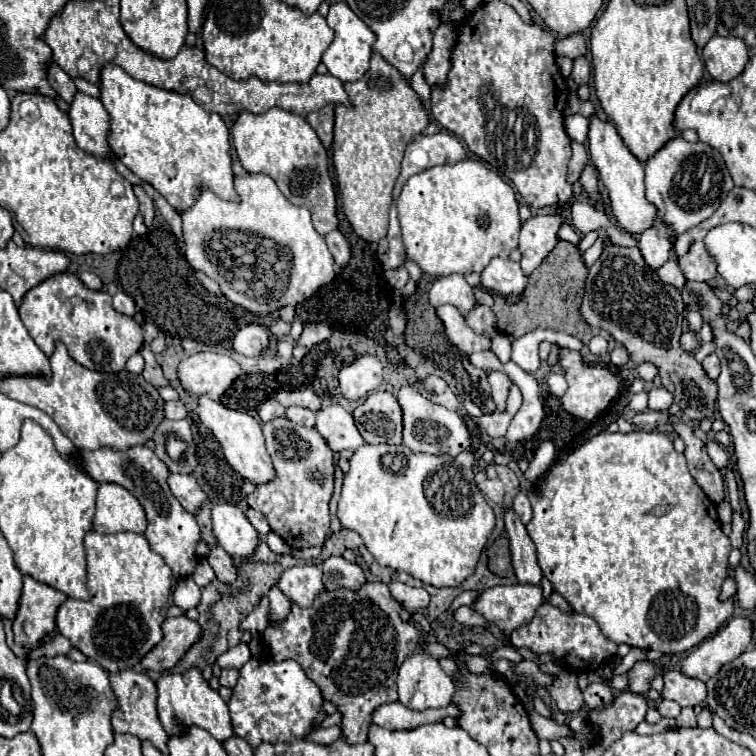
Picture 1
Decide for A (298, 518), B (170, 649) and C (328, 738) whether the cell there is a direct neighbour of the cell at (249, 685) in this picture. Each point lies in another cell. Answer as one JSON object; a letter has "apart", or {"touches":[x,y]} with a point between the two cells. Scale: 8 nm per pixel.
{"A":"apart","B":"apart","C":{"touches":[310,730]}}

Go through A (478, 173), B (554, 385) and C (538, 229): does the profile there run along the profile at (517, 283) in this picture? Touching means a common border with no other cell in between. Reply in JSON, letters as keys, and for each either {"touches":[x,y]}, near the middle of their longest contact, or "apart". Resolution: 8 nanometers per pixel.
{"A":{"touches":[490,260]},"B":"apart","C":{"touches":[522,269]}}

